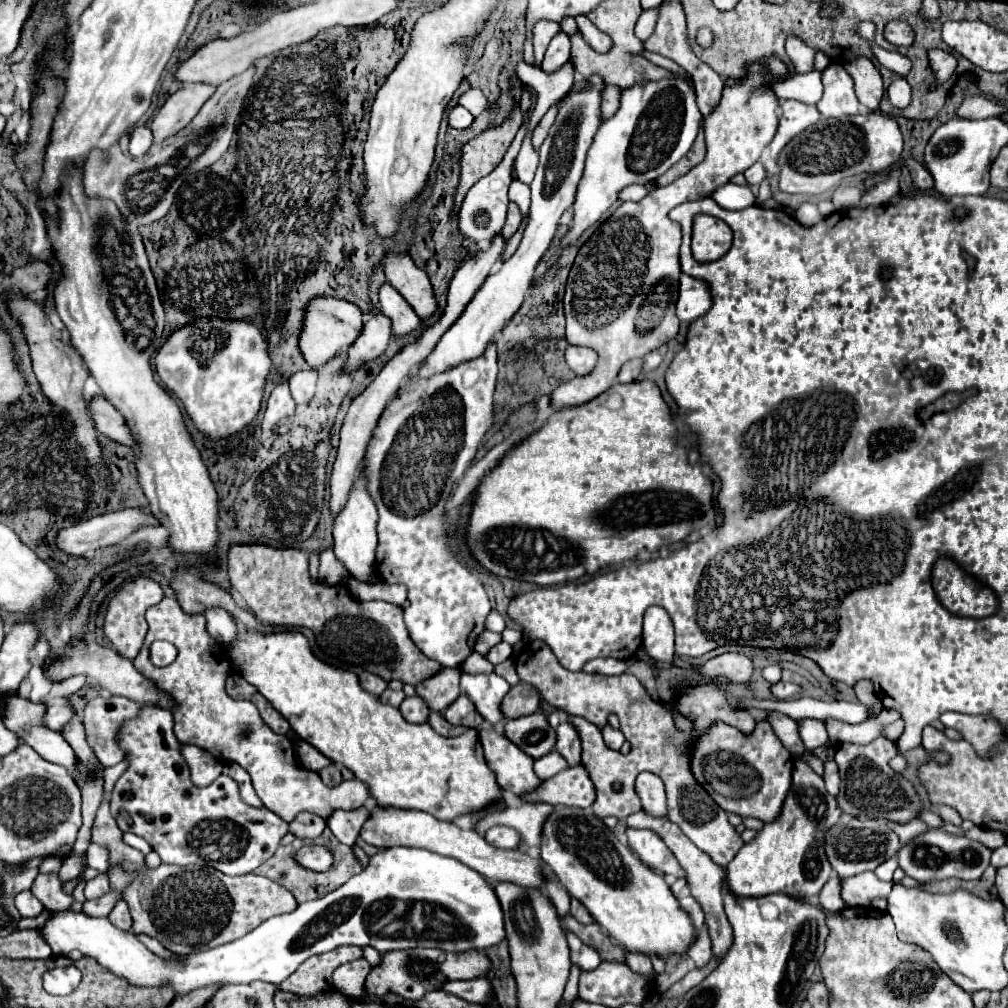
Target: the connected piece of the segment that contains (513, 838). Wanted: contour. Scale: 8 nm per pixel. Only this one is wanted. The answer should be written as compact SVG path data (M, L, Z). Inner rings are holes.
M498 825L498 827L490 827L486 831L486 841L494 847L502 847L502 849L518 849L518 833L512 831L512 827L504 827L504 825Z

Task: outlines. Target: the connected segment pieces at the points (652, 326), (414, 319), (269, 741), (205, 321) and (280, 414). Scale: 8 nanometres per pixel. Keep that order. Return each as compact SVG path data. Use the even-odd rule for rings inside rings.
M778 55L748 63L740 83L724 85L716 111L708 113L702 121L708 145L706 159L674 183L656 187L642 201L622 203L580 247L564 295L566 339L572 345L594 349L600 359L592 373L562 383L550 395L554 411L592 401L596 395L610 389L620 367L628 359L644 357L676 337L680 321L674 311L682 231L678 223L668 219L668 211L680 203L708 197L716 187L728 183L732 175L742 173L760 159L760 153L772 141L780 119L780 99L772 85L786 81L788 77L790 69Z
M388 283L380 287L380 311L392 317L394 337L406 337L422 327L422 321L416 311L412 311L408 301Z
M164 597L158 605L146 611L146 621L150 631L146 635L144 647L134 659L134 667L146 677L154 679L156 685L168 691L176 699L174 715L174 735L180 743L192 743L200 749L210 751L220 761L240 763L252 777L254 789L262 799L264 807L280 815L284 821L292 821L298 813L310 811L320 817L328 817L334 809L358 809L370 801L368 787L358 781L342 781L338 787L328 787L322 783L320 775L308 771L296 763L294 745L288 737L276 735L260 717L252 701L228 699L224 689L226 673L232 665L222 645L218 645L206 631L204 615L188 615L182 611L174 597ZM156 639L170 641L178 649L178 657L168 667L154 667L148 659L148 645ZM246 733L246 737L242 737Z
M194 317L188 327L170 333L154 363L164 387L184 403L196 429L210 441L236 435L254 421L272 369L268 339L256 325L220 317Z
M280 383L274 387L270 399L268 399L268 407L264 413L264 421L262 421L262 431L264 435L270 435L286 417L294 415L296 411L296 403L290 395L288 383Z

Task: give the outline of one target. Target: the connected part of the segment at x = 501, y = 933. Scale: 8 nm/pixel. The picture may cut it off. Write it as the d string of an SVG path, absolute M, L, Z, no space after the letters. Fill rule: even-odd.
M408 847L380 851L362 873L350 877L342 887L320 899L300 903L292 913L270 917L232 943L180 957L182 965L178 965L178 961L160 959L148 951L134 933L114 927L108 917L90 917L84 915L84 911L54 911L38 931L54 955L68 955L72 949L80 949L82 955L94 957L100 965L128 979L132 985L172 985L174 993L188 993L216 983L266 981L278 985L308 957L332 951L340 945L370 945L380 953L416 947L464 953L470 949L484 951L506 939L498 897L478 871L464 867L452 857Z

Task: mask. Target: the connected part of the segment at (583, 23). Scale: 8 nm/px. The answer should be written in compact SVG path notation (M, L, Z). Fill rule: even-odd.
M582 15L576 17L576 23L590 47L594 47L598 53L606 53L610 49L610 39L604 39L604 33L600 33L596 27L592 27L592 23L586 21L586 17L582 17Z

